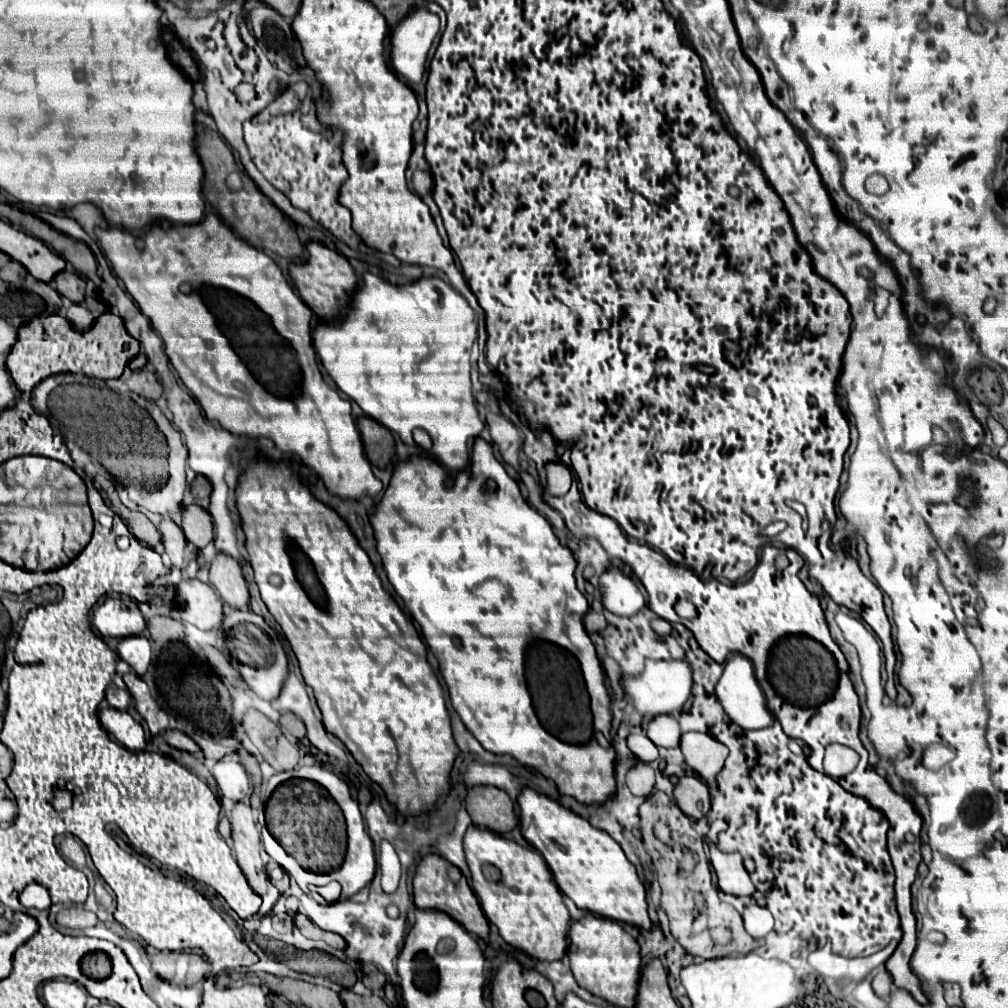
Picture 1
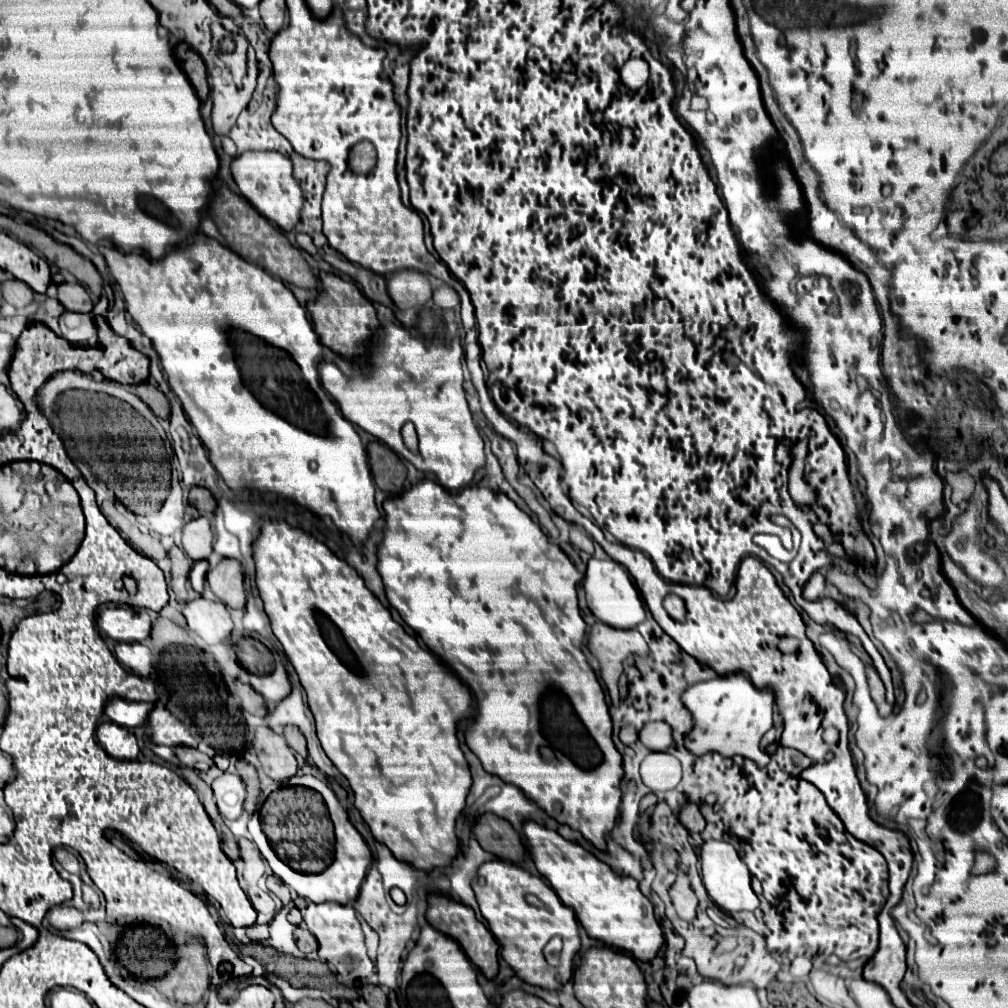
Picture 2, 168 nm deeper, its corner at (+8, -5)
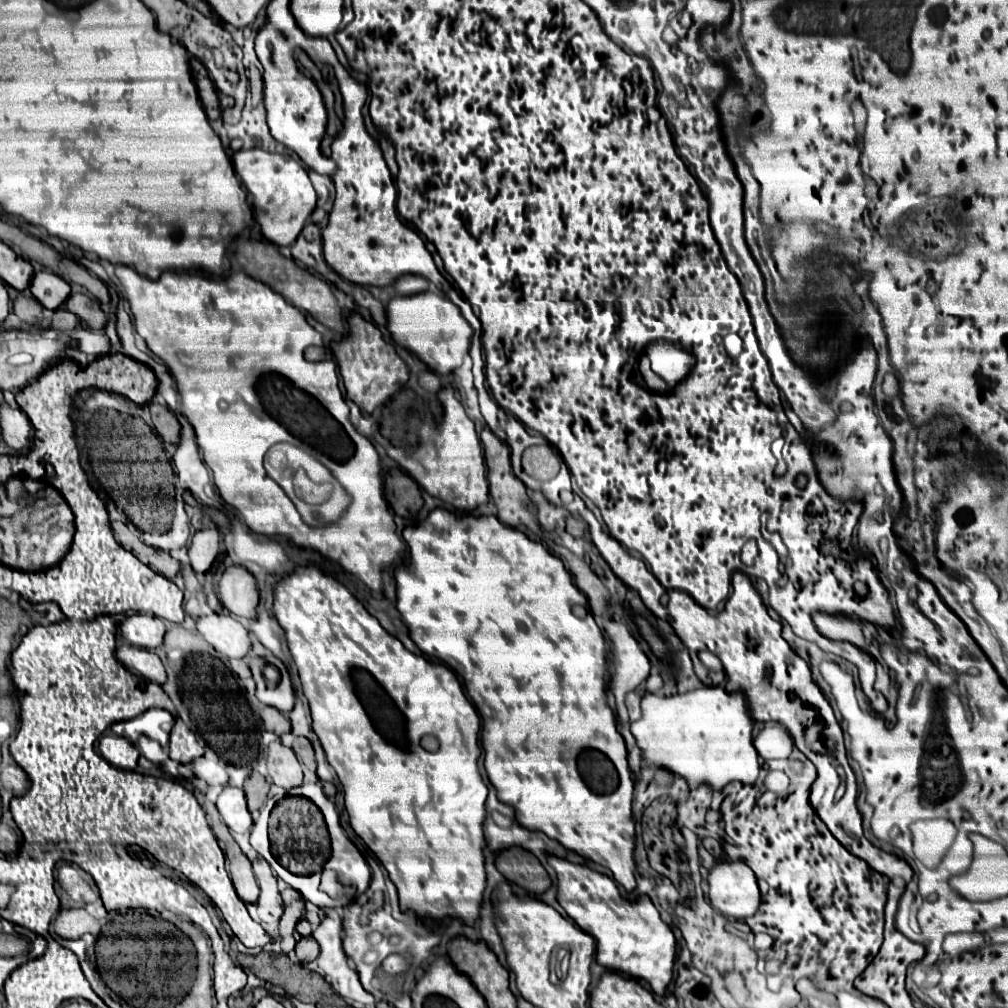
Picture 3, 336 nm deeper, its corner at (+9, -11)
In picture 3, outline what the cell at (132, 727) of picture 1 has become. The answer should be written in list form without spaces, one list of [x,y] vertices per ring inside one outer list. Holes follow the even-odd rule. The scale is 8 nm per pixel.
[[[103,735],[99,739],[99,753],[107,763],[111,763],[117,769],[135,769],[139,751],[133,743],[127,743],[127,739],[119,739],[117,735]]]

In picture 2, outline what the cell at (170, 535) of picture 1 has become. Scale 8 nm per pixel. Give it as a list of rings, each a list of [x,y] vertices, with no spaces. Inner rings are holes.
[[[173,546],[169,551],[171,561],[171,578],[169,580],[171,589],[175,592],[177,600],[181,603],[188,601],[188,593],[185,584],[189,577],[191,565],[182,549]]]

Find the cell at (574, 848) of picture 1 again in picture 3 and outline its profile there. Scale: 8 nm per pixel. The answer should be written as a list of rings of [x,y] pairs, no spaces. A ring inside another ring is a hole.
[[[547,855],[547,863],[557,873],[557,901],[565,913],[595,939],[595,959],[599,965],[629,975],[633,979],[645,979],[651,991],[663,995],[673,981],[675,961],[675,937],[671,929],[661,921],[659,911],[647,895],[631,901],[623,897],[603,873],[565,861],[555,855]]]

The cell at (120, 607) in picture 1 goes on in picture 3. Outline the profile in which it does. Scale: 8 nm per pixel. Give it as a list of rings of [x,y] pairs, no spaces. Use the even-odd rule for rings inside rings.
[[[135,613],[135,615],[127,617],[127,625],[121,625],[121,621],[119,621],[119,633],[123,639],[127,639],[135,647],[155,649],[163,643],[165,625],[163,625],[163,619],[159,619],[155,615]]]

